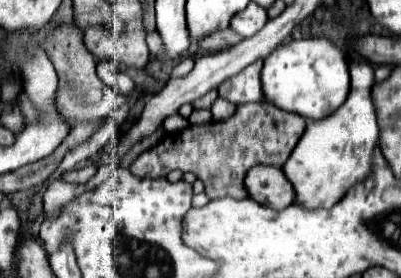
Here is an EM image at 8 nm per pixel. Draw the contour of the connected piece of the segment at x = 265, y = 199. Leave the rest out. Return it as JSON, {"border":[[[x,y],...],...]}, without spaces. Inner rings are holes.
{"border":[[[253,166],[247,172],[245,186],[251,198],[273,210],[283,210],[295,200],[293,184],[277,166]]]}

